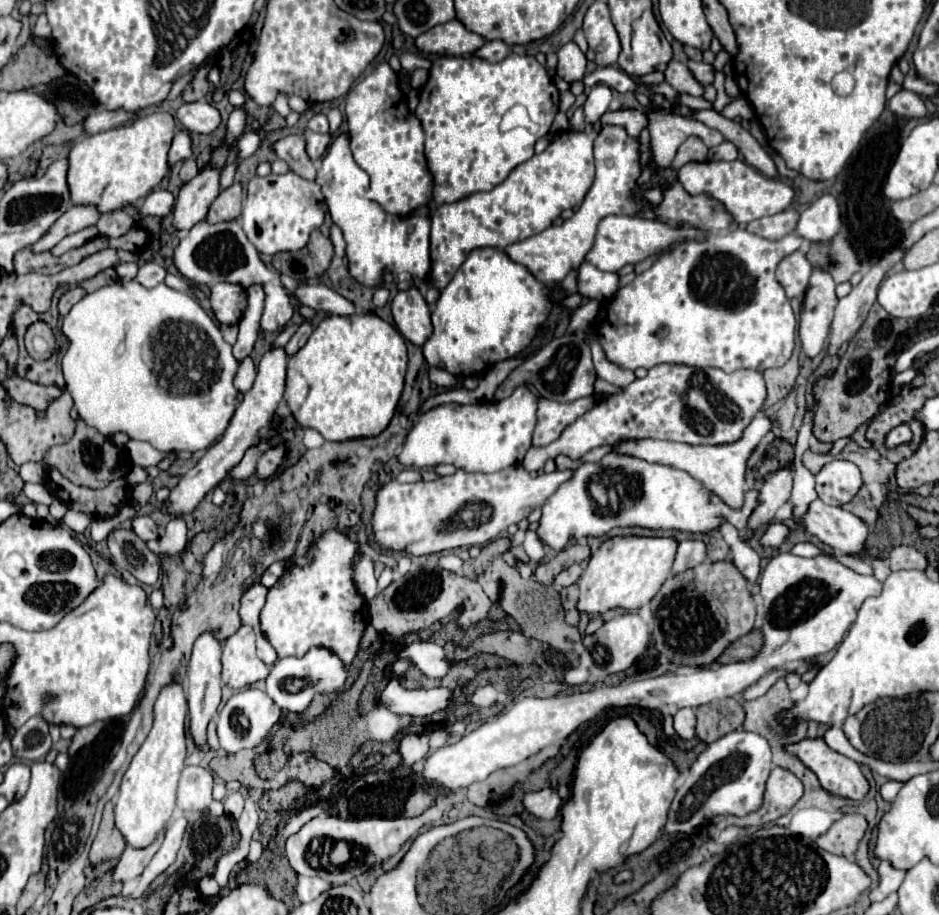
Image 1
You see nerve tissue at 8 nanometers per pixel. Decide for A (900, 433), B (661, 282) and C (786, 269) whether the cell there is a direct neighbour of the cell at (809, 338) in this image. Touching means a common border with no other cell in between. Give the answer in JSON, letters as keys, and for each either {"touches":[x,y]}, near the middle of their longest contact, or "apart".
{"A":"apart","B":{"touches":[796,326]},"C":{"touches":[807,284]}}

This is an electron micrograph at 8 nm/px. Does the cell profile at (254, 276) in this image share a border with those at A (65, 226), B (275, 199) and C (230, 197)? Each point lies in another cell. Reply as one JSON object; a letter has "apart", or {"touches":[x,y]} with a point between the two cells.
{"A":"apart","B":{"touches":[247,237]},"C":{"touches":[221,221]}}

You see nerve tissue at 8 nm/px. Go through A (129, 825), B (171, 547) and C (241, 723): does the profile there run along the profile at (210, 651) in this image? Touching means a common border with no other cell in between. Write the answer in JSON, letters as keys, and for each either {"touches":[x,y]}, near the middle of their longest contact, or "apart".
{"A":{"touches":[188,708]},"B":"apart","C":{"touches":[218,710]}}

